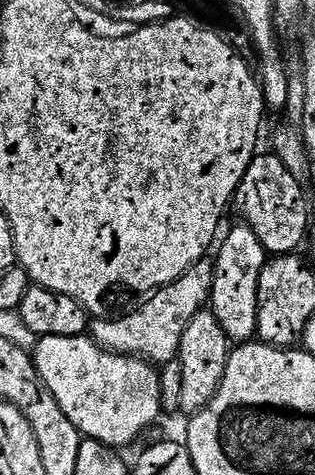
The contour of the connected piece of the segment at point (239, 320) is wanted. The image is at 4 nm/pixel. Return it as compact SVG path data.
M247 225L234 228L223 239L224 236L214 251L216 259L212 269L210 307L229 340L248 341L256 335L256 294L259 292L258 281L266 262L266 252L260 238Z

